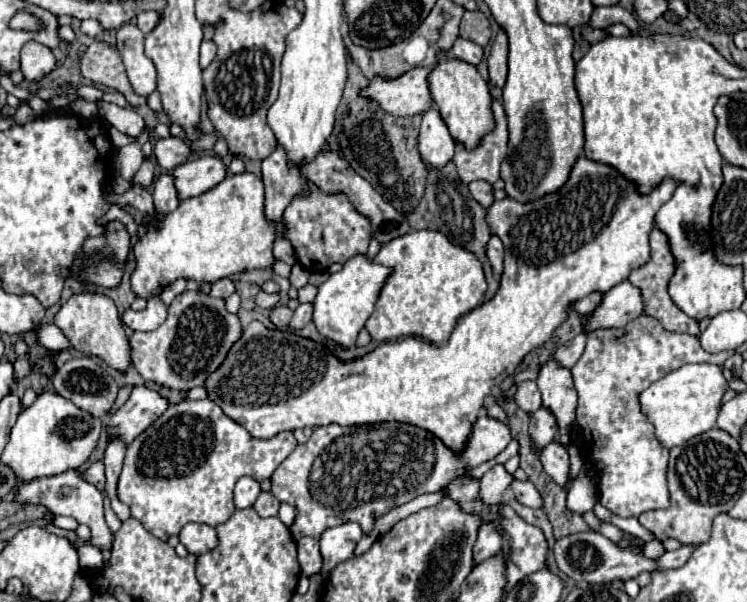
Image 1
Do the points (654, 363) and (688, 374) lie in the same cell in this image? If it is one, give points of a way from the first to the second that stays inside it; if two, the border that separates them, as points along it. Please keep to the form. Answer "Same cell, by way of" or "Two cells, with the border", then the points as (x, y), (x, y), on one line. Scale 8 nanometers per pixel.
Two cells, with the border (639, 400), (639, 395), (646, 388), (649, 388), (651, 383), (663, 379), (663, 377), (680, 369), (683, 365), (692, 363), (714, 364)

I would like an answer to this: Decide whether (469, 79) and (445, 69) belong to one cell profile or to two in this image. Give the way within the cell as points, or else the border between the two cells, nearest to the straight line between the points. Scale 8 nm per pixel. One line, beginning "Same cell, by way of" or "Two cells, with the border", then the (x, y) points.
Same cell, by way of (458, 72)

